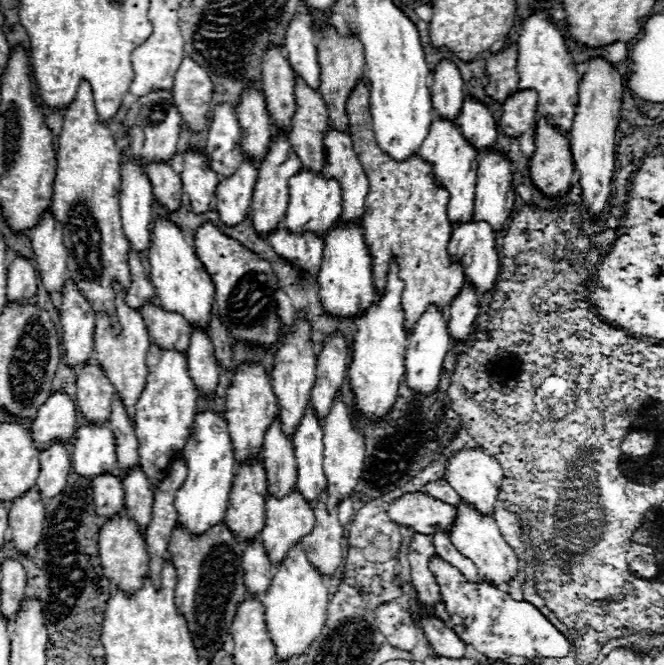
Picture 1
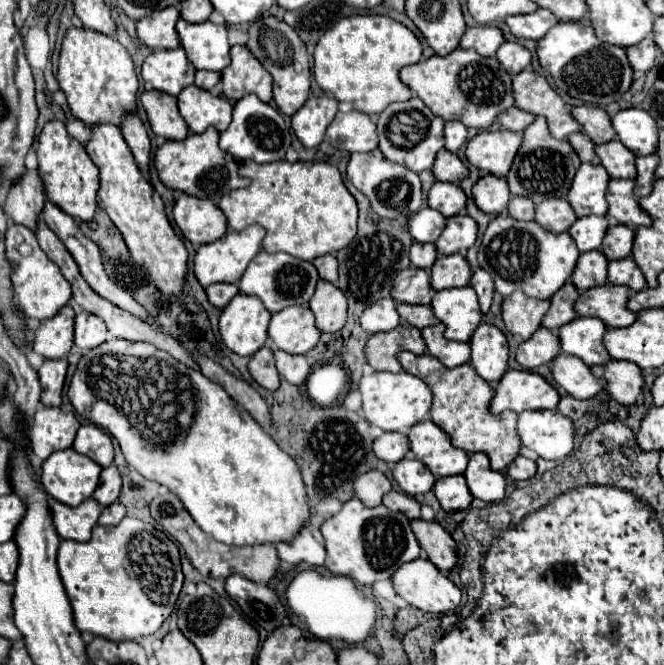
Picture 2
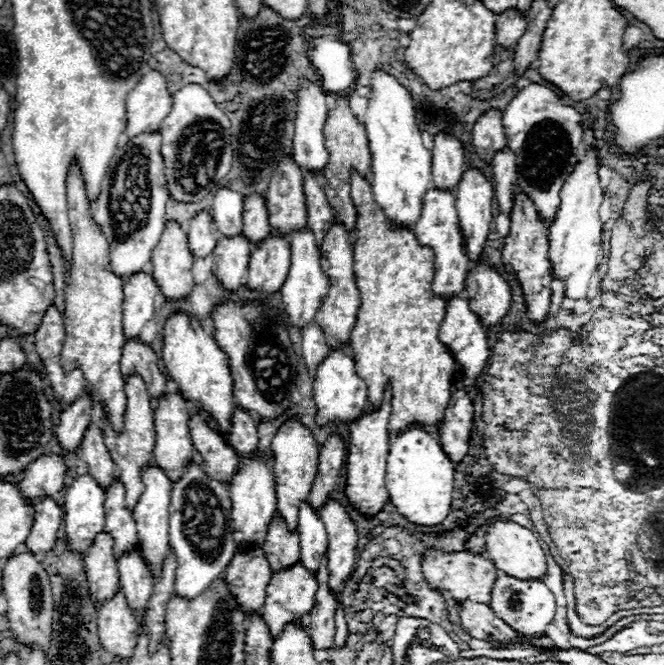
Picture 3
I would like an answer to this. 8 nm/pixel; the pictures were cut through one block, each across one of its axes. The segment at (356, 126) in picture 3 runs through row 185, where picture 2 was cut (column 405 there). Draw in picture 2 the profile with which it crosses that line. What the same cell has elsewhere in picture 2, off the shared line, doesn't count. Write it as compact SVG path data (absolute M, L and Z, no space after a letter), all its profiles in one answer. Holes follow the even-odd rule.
M398 326L390 332L378 332L368 338L366 346L366 356L370 366L374 370L388 370L388 372L398 372L400 362L396 358L398 352L410 350L414 354L424 354L426 344L422 340L422 334L414 326Z

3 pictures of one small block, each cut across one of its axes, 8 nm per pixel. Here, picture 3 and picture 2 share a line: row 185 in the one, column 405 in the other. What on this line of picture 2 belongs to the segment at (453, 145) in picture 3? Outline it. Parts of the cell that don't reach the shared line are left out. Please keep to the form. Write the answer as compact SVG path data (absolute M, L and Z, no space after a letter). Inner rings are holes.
M384 432L376 442L374 442L374 452L378 454L380 460L396 464L398 460L404 460L410 452L410 442L406 434L400 432Z

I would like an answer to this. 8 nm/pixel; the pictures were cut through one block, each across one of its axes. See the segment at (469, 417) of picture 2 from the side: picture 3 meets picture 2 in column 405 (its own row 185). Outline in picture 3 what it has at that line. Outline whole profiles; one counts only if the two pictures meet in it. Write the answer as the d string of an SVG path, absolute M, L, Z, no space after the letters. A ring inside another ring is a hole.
M352 172L352 194L356 206L356 228L354 228L354 276L360 294L360 308L356 314L356 326L350 336L350 348L354 356L356 374L368 386L368 406L378 410L382 404L384 388L392 386L392 416L390 416L390 434L402 432L412 424L424 428L434 428L438 432L442 412L448 406L452 382L456 374L456 362L444 344L438 340L438 330L444 320L446 302L432 294L434 278L434 252L428 246L420 246L412 230L390 230L390 224L382 208L374 202L370 182L364 180L358 172Z

